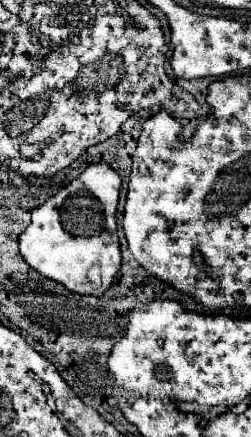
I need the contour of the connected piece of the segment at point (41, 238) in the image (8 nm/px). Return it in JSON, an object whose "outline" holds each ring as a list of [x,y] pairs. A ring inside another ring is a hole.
{"outline":[[[90,164],[76,180],[64,186],[56,196],[32,210],[32,222],[20,234],[20,254],[44,278],[60,282],[78,294],[100,296],[106,292],[120,268],[120,246],[116,232],[116,206],[120,176],[108,164]],[[100,264],[102,286],[92,288],[86,280],[90,266]]]}

